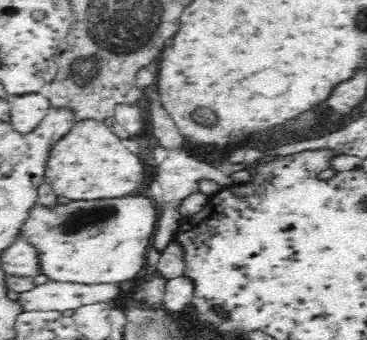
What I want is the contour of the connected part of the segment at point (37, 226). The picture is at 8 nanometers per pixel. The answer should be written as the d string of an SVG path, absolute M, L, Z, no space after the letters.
M147 196L70 201L55 209L37 203L21 227L21 238L37 246L41 273L48 279L115 284L133 279L145 267L159 217L159 205Z

